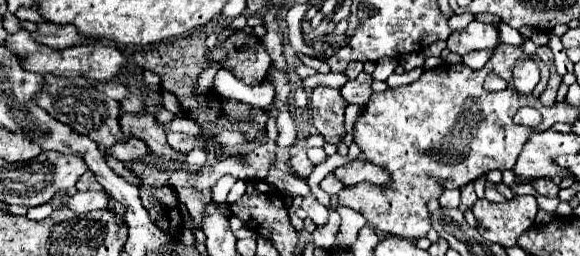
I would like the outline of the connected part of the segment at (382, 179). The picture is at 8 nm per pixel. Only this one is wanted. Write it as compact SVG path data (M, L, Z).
M354 159L344 167L338 167L334 171L334 175L346 185L346 187L354 187L358 183L372 183L378 187L384 187L390 181L390 173L374 163L362 161L362 159Z

